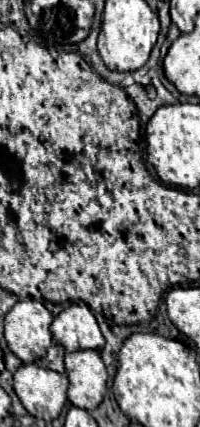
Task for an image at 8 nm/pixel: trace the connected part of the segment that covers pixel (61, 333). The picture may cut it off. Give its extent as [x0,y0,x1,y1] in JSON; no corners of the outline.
[50,303,104,352]

